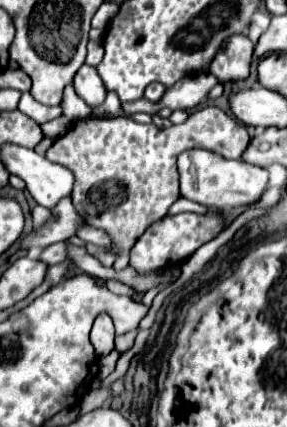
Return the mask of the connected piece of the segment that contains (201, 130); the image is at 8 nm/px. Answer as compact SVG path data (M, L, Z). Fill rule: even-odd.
M205 107L189 115L181 125L159 129L143 125L129 117L101 119L85 117L69 127L65 135L53 141L45 157L59 163L75 175L73 205L87 225L105 229L119 251L129 251L145 229L163 219L169 207L179 199L177 157L185 149L207 149L223 159L239 159L249 143L249 133L235 117L219 107Z

